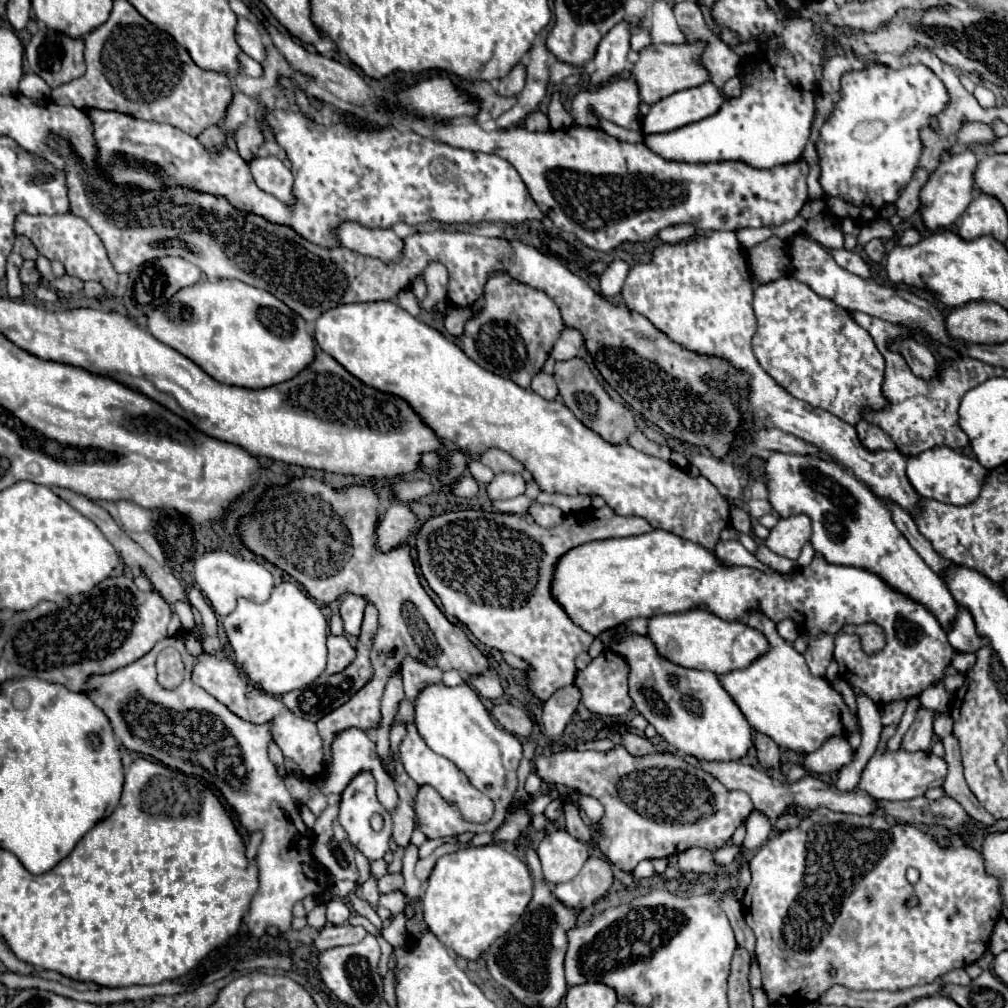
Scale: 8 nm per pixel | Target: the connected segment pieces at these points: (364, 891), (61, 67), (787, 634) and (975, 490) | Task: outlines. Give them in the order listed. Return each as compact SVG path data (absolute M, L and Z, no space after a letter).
M373 874L361 884L361 896L363 896L371 906L377 906L379 890L377 890L377 878L375 878Z
M45 26L25 46L29 68L51 88L63 86L85 74L83 40L73 40Z
M791 620L779 622L779 624L777 624L777 632L779 632L779 636L781 636L783 640L787 640L787 642L795 642L795 638L799 636L799 632L797 632L797 628L795 628L795 624L793 624Z
M937 446L931 450L925 450L913 458L907 460L907 478L915 492L921 498L931 498L939 500L945 504L955 504L955 506L965 506L977 500L983 480L989 476L989 470L983 468L975 458L963 456L957 450L951 450L947 446Z

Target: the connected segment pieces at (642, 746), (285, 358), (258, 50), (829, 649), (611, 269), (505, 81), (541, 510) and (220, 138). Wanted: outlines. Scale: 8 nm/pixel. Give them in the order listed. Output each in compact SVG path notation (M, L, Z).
M621 726L621 736L623 736L623 746L625 746L631 754L635 754L635 756L643 756L643 754L651 754L651 752L663 752L663 750L669 750L669 752L673 752L673 754L679 754L679 752L675 752L675 750L671 750L671 748L653 744L651 740L647 740L647 738L643 738L643 736L635 736L635 734L627 732L625 726Z
M205 280L183 288L167 304L151 312L147 326L159 342L193 360L217 382L251 390L261 390L291 380L293 374L299 374L305 366L309 366L309 362L313 362L315 354L315 340L307 332L307 322L297 312L289 310L289 306L267 290L253 288L239 280Z
M239 18L237 22L237 44L245 54L249 54L253 60L263 62L265 60L265 46L261 42L261 34L257 24L253 24L249 18Z
M823 634L809 642L805 660L807 660L807 666L813 676L825 678L825 670L827 670L831 658L833 658L833 636L831 634Z
M623 260L611 262L607 266L607 270L601 274L601 294L607 298L617 296L621 292L625 278L627 278L627 272L629 272L627 262L623 262Z
M519 62L505 78L499 80L497 92L501 96L517 96L525 86L525 66Z
M533 504L529 508L529 514L533 516L533 520L539 524L539 526L545 526L545 528L551 528L551 526L557 526L565 520L565 514L555 508L555 506L543 506L543 504Z
M211 126L211 128L207 128L201 136L199 136L199 142L201 144L207 144L207 142L215 142L217 146L221 146L223 142L225 142L225 136L217 130L217 126Z

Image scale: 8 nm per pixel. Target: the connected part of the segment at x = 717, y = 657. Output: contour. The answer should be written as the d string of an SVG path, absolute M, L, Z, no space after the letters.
M689 610L681 614L659 614L649 618L647 638L665 660L697 670L709 670L717 676L747 668L755 658L767 652L767 638L745 622L725 622L707 610Z

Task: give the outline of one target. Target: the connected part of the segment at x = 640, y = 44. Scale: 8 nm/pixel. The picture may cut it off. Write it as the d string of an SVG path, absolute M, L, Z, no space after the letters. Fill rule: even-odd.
M645 28L633 30L633 36L631 36L631 50L633 52L639 52L639 50L643 50L649 44L651 44L651 36L649 36L649 32Z

